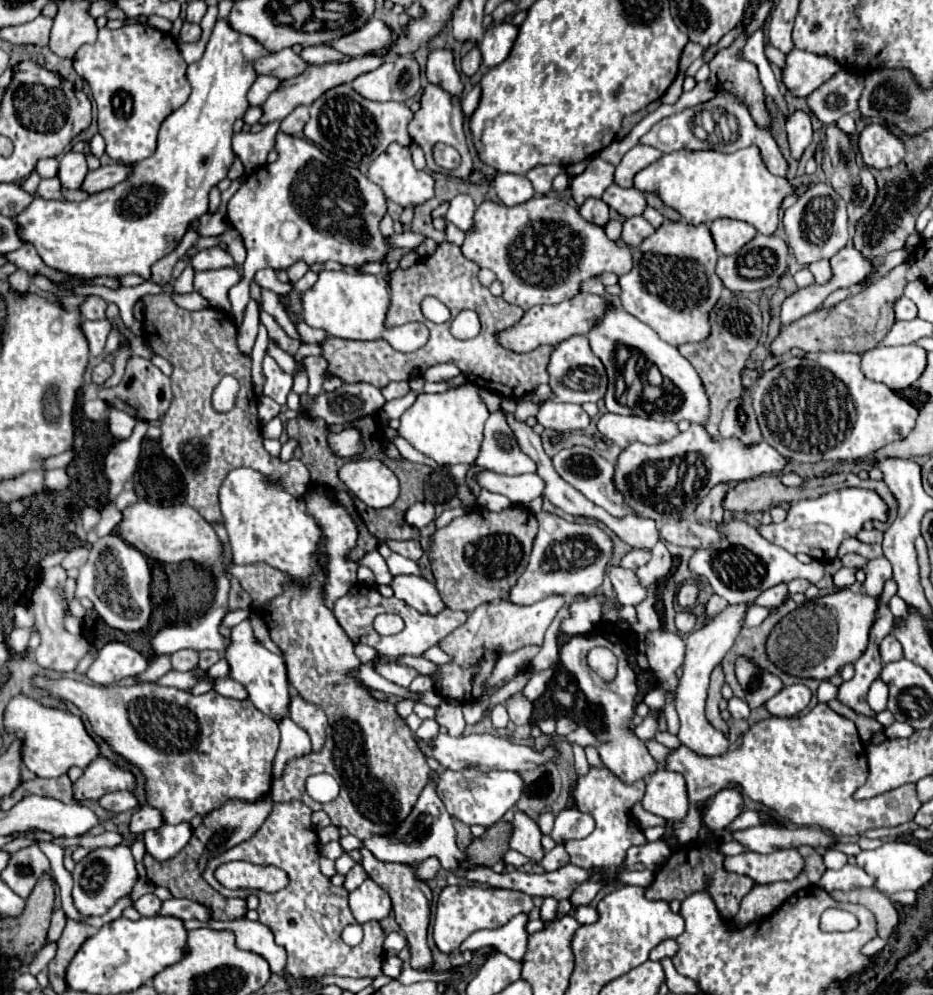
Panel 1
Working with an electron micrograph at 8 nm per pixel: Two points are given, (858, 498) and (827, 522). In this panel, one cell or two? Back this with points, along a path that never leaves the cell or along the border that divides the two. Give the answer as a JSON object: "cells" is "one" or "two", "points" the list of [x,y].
{"cells":"one","points":[[844,516]]}

